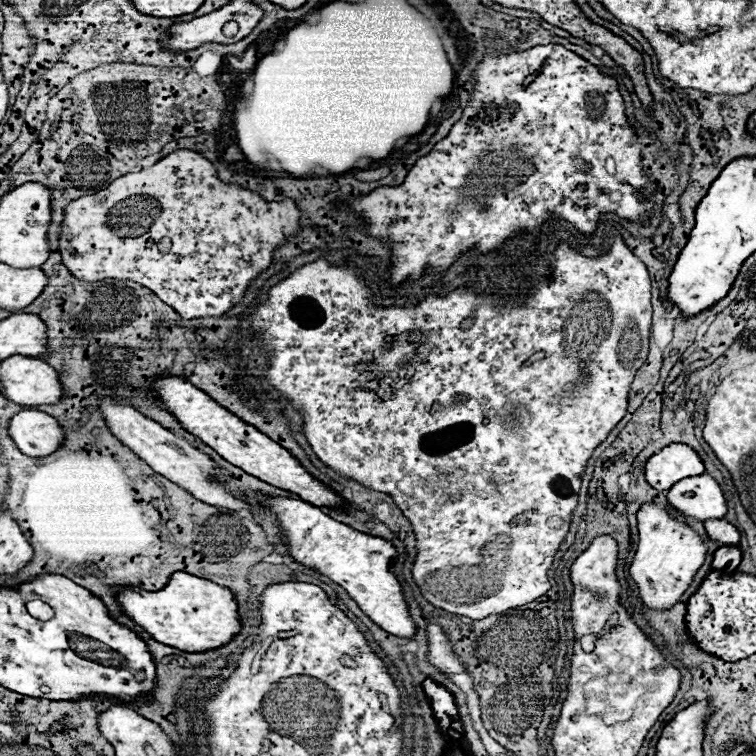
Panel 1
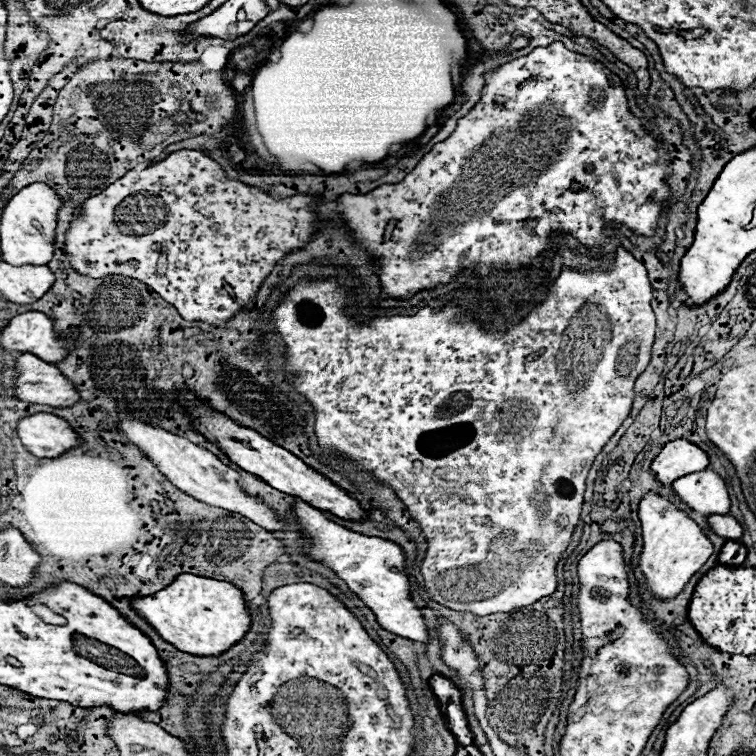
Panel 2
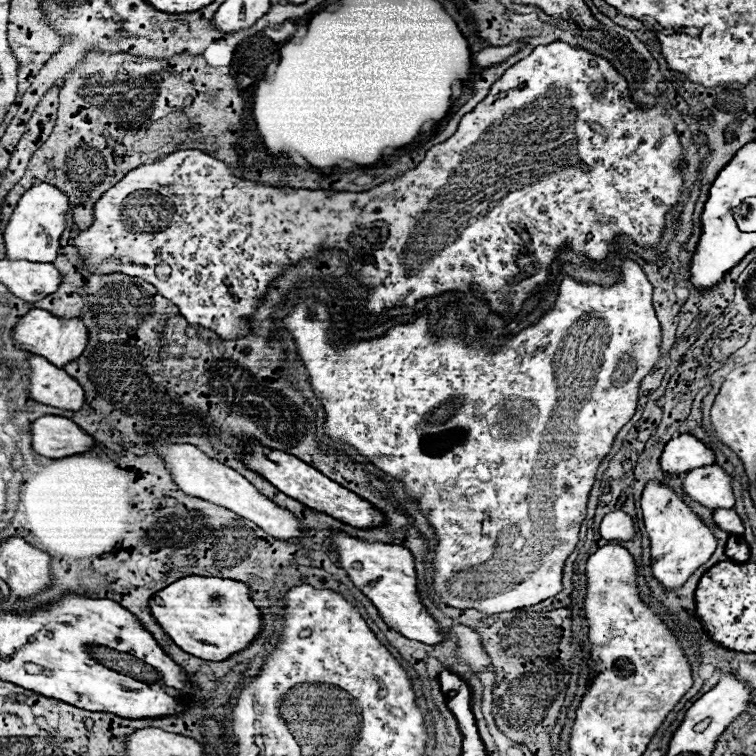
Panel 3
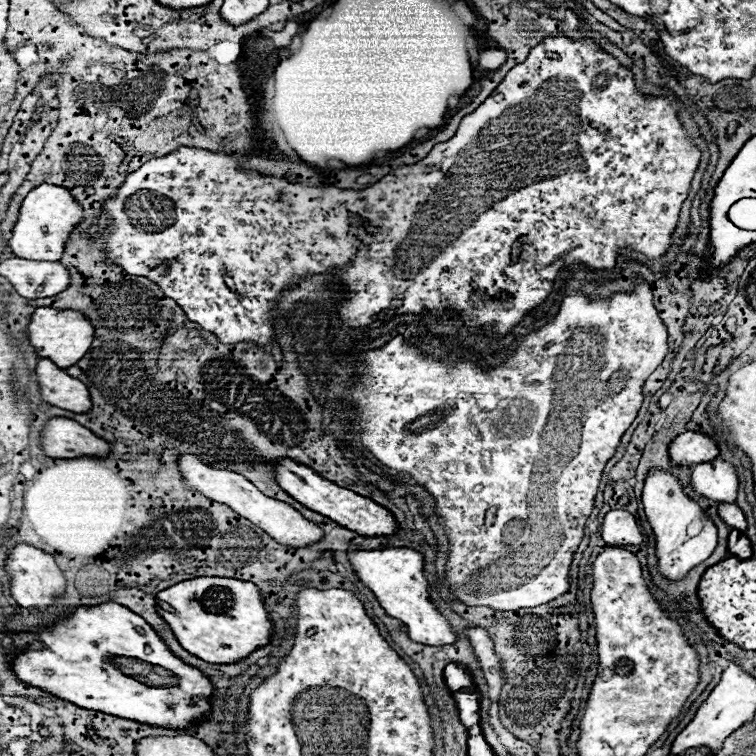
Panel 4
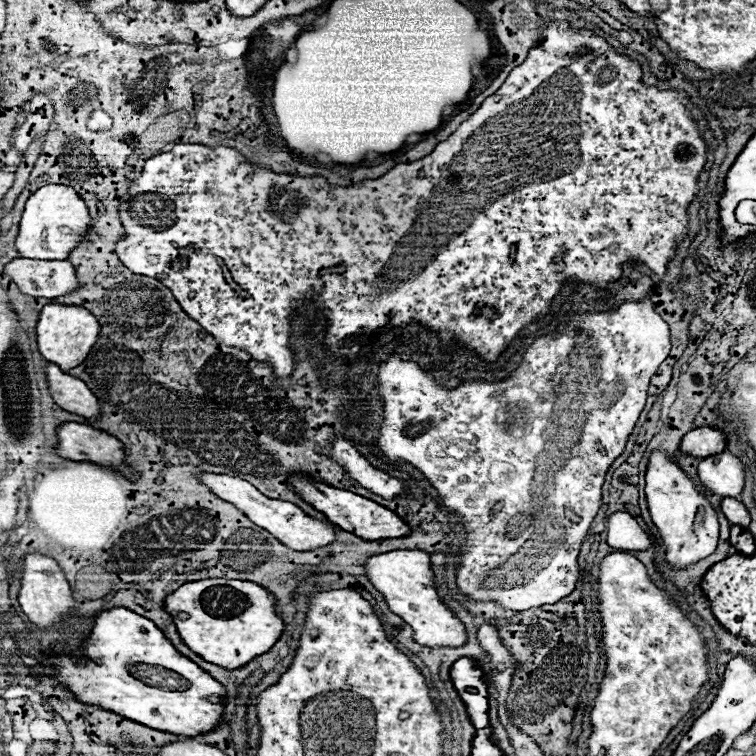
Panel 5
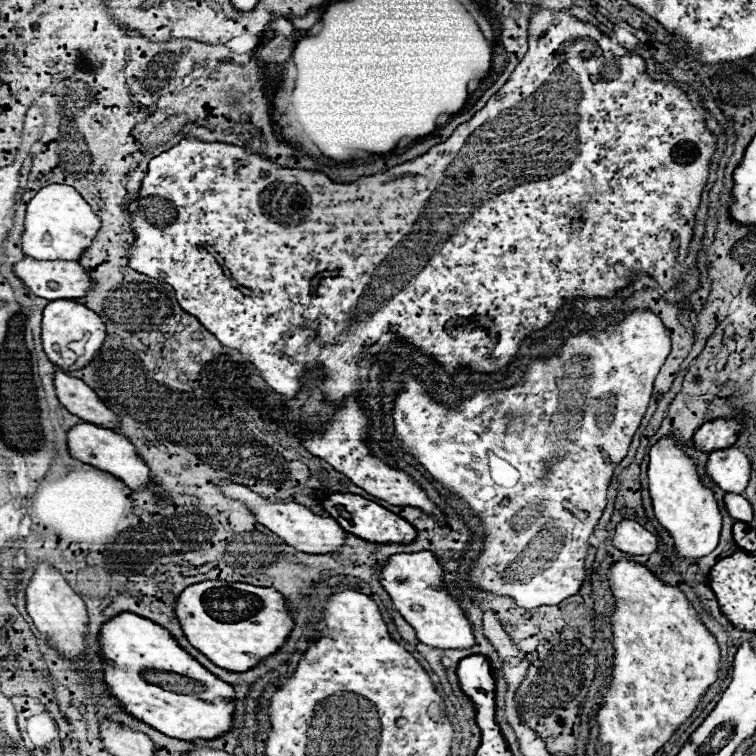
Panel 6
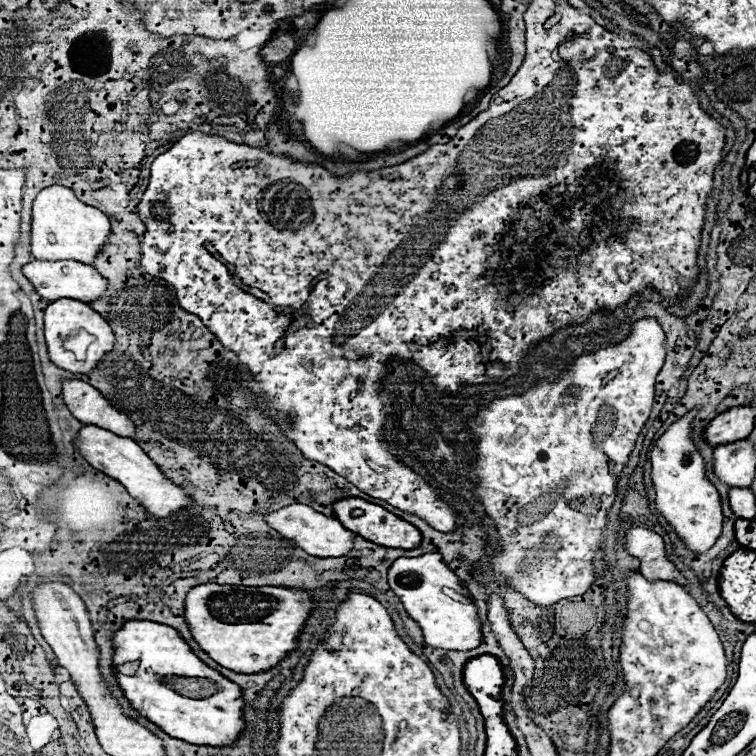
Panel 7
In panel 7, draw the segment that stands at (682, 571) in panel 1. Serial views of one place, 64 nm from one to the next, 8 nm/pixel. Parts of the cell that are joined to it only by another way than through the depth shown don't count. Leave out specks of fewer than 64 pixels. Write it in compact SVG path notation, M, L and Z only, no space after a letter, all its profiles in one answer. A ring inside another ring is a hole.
M694 414L672 424L650 452L652 486L656 494L656 510L674 528L688 550L696 554L708 552L722 534L722 508L714 484L704 476L704 460L690 440L690 422Z

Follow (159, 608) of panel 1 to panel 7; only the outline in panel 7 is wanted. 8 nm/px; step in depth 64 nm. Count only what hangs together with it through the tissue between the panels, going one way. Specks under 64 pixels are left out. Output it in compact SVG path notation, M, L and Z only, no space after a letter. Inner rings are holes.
M200 584L190 588L184 600L184 620L194 642L220 666L258 674L276 666L296 648L296 638L317 601L307 590L288 590L280 586L220 586Z

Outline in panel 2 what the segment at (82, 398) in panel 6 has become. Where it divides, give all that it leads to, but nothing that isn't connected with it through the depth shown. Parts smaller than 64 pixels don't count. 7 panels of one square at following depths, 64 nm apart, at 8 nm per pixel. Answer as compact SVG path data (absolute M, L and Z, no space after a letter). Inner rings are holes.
M22 354L14 360L14 370L14 396L20 402L62 408L72 406L78 400L76 388L54 364L32 354Z

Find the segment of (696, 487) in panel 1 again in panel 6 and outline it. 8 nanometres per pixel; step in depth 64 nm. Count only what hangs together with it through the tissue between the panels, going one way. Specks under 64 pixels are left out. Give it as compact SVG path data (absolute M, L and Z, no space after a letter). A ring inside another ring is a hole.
M738 448L716 450L708 454L706 476L726 494L742 494L750 480L750 460Z

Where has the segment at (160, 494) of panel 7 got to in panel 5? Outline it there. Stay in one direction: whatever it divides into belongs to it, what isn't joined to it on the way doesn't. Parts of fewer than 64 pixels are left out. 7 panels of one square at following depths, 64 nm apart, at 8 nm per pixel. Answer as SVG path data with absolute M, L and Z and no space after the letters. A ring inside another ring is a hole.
M62 422L56 428L58 444L54 452L68 460L80 460L80 462L94 462L102 466L124 466L124 450L122 444L116 442L116 438L110 438L110 434L102 434L100 430L94 430L92 426L78 424L78 422Z

